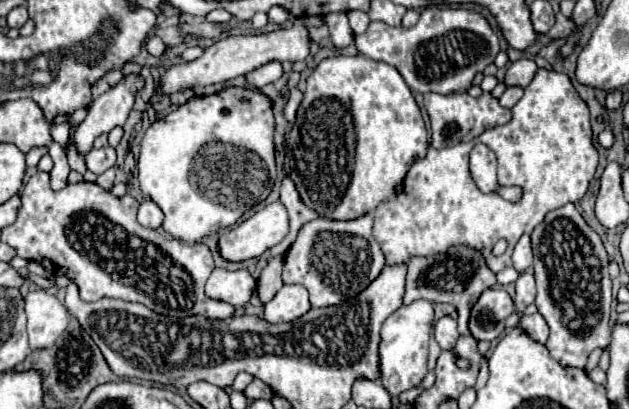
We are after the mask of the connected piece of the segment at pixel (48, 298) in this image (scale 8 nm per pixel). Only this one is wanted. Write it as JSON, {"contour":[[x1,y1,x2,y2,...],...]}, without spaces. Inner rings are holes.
{"contour":[[43,289,27,293,25,313,31,349,51,347,69,323,69,313,65,305,55,295]]}

